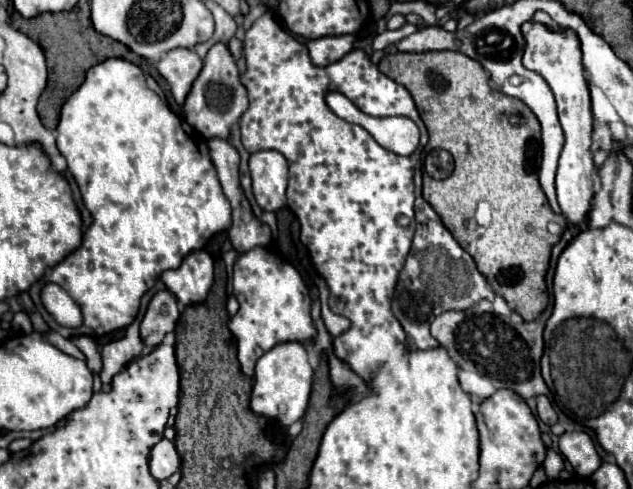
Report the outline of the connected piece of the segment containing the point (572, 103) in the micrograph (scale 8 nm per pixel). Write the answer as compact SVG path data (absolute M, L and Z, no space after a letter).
M537 22L523 24L523 36L527 40L523 66L539 72L551 86L557 100L559 120L565 132L565 146L559 158L559 168L555 178L557 202L565 218L571 224L579 226L579 224L585 224L589 216L591 200L595 196L595 160L593 160L593 148L591 148L593 146L593 114L591 114L589 90L583 78L581 48L573 32L569 30L549 32L543 24L537 24Z

